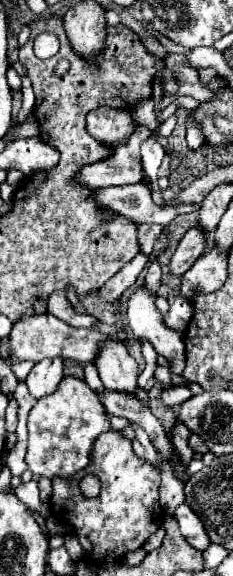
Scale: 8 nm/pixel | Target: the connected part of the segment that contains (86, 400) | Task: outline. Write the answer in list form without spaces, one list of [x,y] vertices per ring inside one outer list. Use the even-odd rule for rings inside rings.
[[[66,376],[58,390],[46,398],[40,398],[28,416],[28,454],[26,464],[34,476],[72,476],[88,466],[94,440],[110,430],[110,422],[104,416],[104,406],[94,390],[84,380]]]

